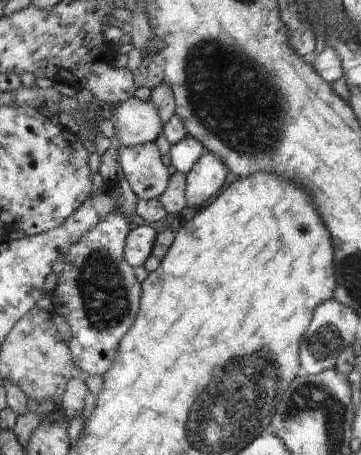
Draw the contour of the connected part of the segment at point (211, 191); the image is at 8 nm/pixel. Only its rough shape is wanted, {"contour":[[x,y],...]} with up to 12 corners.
{"contour":[[205,152],[185,174],[187,206],[199,209],[222,188],[228,166]]}

